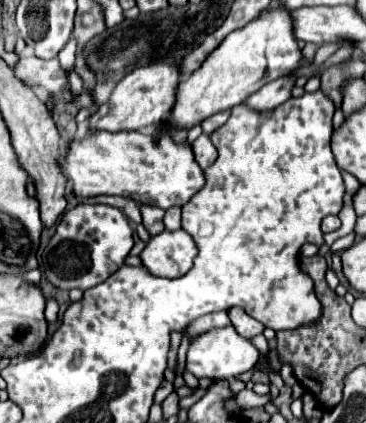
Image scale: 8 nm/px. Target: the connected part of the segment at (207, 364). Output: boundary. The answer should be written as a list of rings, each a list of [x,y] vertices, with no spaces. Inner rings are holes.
[[[232,326],[212,328],[210,332],[202,332],[200,336],[190,340],[190,348],[186,354],[186,370],[197,378],[234,378],[242,372],[248,372],[258,362],[260,352],[250,340],[244,340]]]

